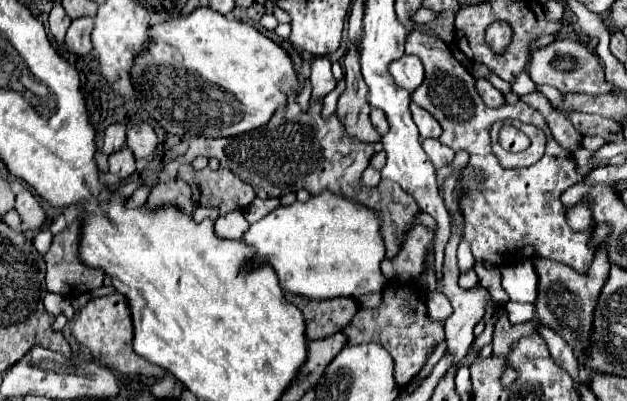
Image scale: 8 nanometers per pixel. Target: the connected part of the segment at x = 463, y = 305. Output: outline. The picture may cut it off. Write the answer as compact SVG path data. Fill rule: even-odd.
M451 218L451 236L445 246L445 264L443 264L443 284L441 284L441 292L449 298L449 302L451 302L451 306L453 306L453 314L445 320L445 340L447 340L447 352L453 352L453 356L455 356L455 362L453 362L453 366L467 354L467 350L469 350L469 346L471 346L471 342L473 342L473 326L483 318L483 314L485 314L485 308L493 302L491 300L491 296L489 296L489 290L485 288L485 286L481 286L481 284L477 284L475 288L471 288L471 290L463 290L461 286L458 284L458 279L460 276L460 271L457 265L457 247L459 245L461 239L461 231L457 226L455 226L455 222L453 218Z

